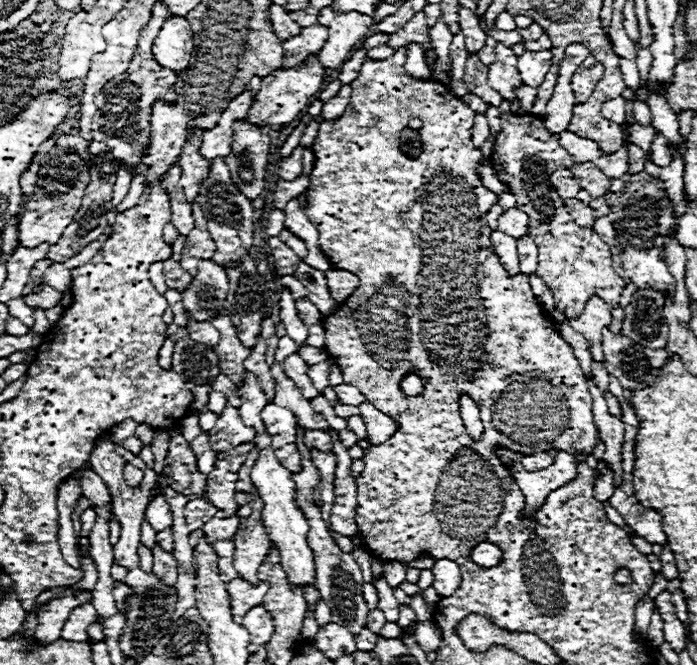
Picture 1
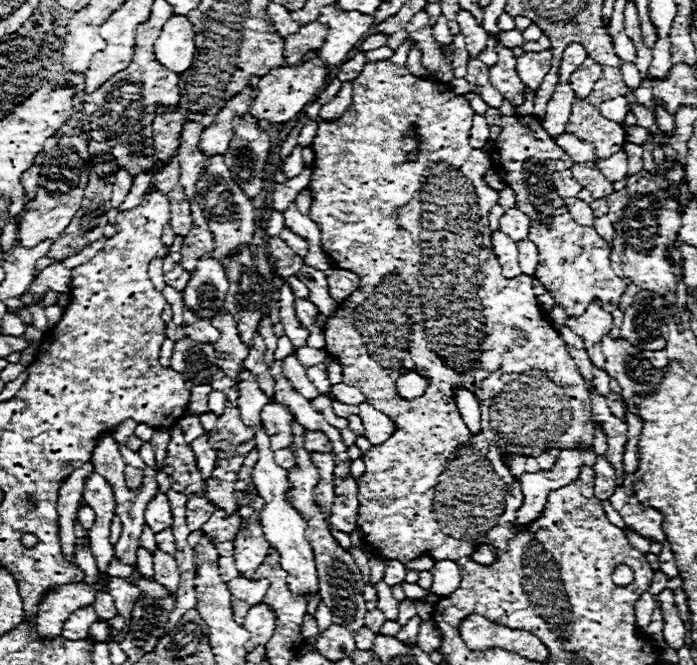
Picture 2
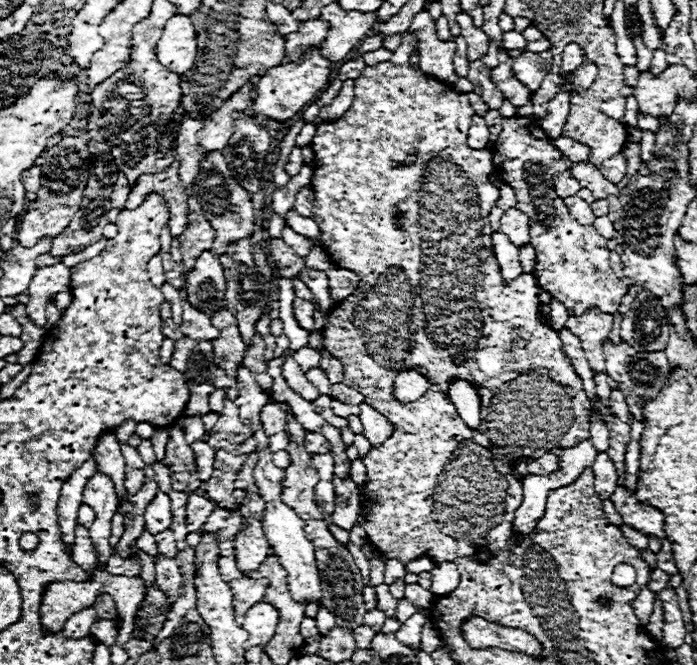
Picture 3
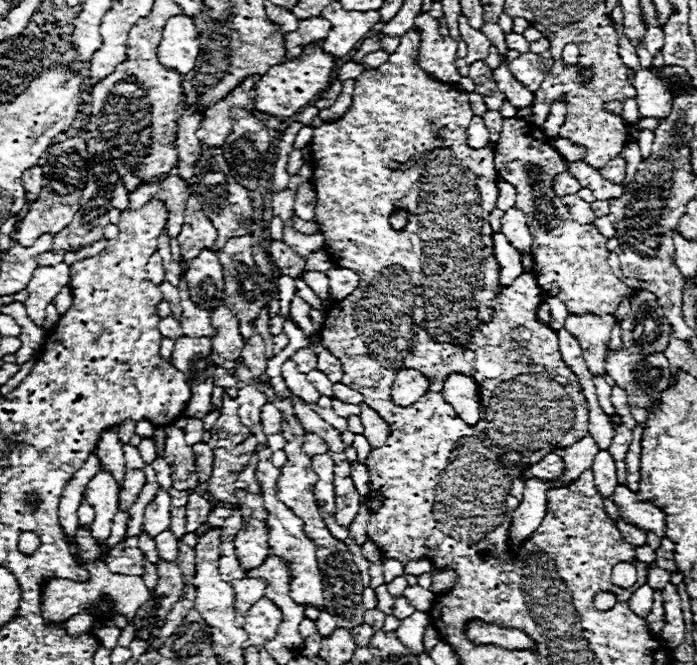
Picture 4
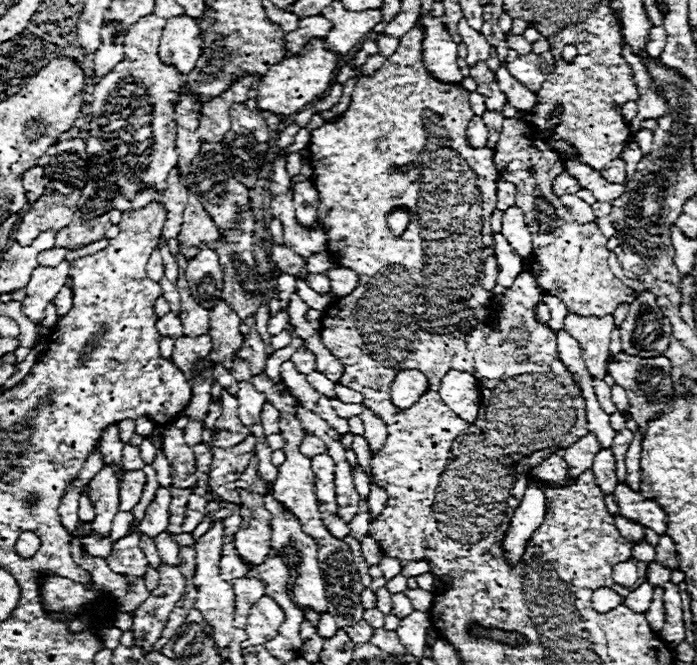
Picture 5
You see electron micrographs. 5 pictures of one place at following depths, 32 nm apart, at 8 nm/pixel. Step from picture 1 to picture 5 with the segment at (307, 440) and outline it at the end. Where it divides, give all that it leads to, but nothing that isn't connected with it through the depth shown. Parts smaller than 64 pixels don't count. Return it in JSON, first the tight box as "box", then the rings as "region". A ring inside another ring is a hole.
{"box":[300,434,326,458],"region":[[[306,434],[304,440],[302,440],[302,444],[300,444],[300,452],[302,452],[304,456],[312,458],[312,456],[324,454],[324,452],[326,452],[326,446],[324,446],[324,442],[320,442],[320,438],[316,438],[316,436],[312,436],[312,434]]]}

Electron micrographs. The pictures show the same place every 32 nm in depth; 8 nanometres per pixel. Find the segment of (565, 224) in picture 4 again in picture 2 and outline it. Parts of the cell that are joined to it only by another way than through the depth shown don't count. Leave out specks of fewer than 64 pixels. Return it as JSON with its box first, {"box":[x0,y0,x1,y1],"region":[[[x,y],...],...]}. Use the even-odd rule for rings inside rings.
{"box":[492,116,626,316],"region":[[[502,116],[502,132],[492,148],[492,166],[500,180],[514,190],[516,208],[532,220],[528,238],[538,248],[534,276],[544,284],[552,298],[564,306],[568,316],[584,314],[594,300],[598,300],[606,312],[614,312],[626,284],[610,268],[608,242],[592,226],[580,226],[574,220],[568,220],[568,208],[552,186],[552,174],[568,170],[572,164],[570,156],[554,144],[554,138],[548,136],[534,116]]]}

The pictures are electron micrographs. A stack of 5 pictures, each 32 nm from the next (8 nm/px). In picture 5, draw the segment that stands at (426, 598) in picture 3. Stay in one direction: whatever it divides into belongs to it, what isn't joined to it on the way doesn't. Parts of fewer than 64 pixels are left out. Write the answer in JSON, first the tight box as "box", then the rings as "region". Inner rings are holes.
{"box":[404,588,432,612],"region":[[[414,588],[414,590],[406,590],[404,594],[410,598],[410,602],[412,602],[414,610],[420,610],[420,612],[428,612],[428,610],[432,608],[432,594],[426,594],[426,592],[424,592],[424,590],[420,590],[420,588]]]}

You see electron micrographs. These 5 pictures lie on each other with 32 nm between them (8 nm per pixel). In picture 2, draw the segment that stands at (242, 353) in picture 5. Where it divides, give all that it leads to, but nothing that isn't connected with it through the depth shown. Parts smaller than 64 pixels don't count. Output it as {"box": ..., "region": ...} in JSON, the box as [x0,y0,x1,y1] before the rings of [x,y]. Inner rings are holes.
{"box":[244,336,268,376],"region":[[[256,336],[254,344],[250,346],[250,352],[248,352],[246,360],[244,360],[244,368],[248,368],[254,376],[258,376],[258,374],[262,374],[262,372],[268,370],[268,364],[264,362],[264,350],[266,350],[264,340]]]}

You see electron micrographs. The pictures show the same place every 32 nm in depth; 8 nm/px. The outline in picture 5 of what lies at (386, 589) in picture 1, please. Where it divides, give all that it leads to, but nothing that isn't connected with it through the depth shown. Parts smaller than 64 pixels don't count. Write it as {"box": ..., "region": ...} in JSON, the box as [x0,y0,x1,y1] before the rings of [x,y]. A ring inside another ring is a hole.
{"box":[376,588,392,614],"region":[[[380,588],[380,590],[376,592],[376,596],[378,596],[378,604],[376,604],[376,608],[378,608],[382,614],[388,614],[388,612],[390,612],[390,608],[392,608],[390,592],[388,592],[386,588]]]}

